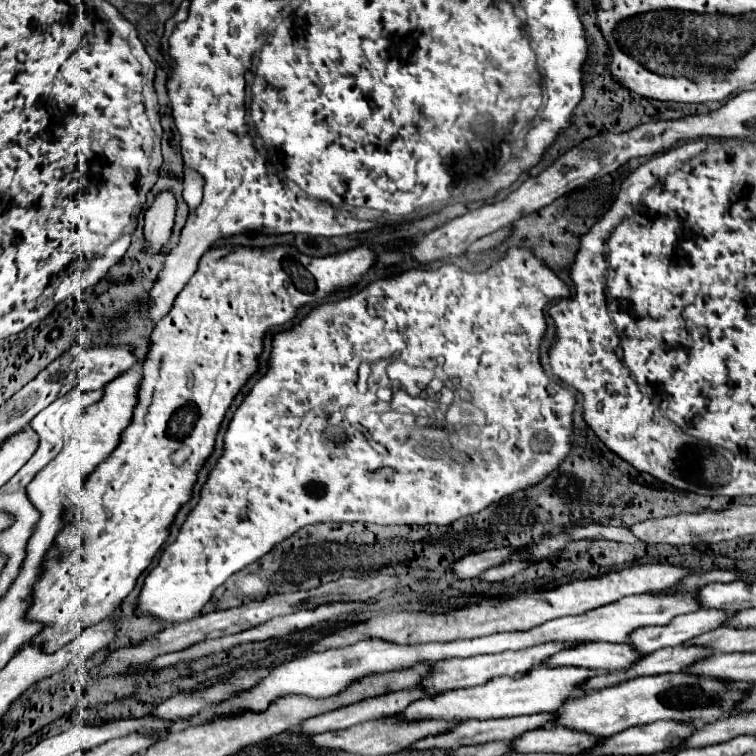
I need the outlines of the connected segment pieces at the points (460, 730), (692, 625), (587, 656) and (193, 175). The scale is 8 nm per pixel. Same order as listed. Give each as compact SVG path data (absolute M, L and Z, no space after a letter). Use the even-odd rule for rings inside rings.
M533 714L533 716L515 716L515 718L497 718L497 720L467 720L455 724L449 732L439 736L427 736L417 740L411 748L405 750L453 750L471 744L487 744L495 740L517 740L525 730L545 728L555 720L555 714Z
M695 610L691 614L675 616L665 626L637 628L635 632L631 632L627 642L643 656L661 648L681 646L689 638L695 638L703 632L717 628L725 618L727 614L723 610Z
M589 642L579 644L571 648L563 648L555 656L549 656L545 660L545 666L579 666L579 668L591 668L597 672L605 670L625 670L629 664L633 664L639 658L639 654L627 644L605 644L605 642Z
M191 168L183 170L183 178L183 192L189 192L189 196L185 196L189 210L195 210L203 198L203 178L197 176L197 172L191 172Z

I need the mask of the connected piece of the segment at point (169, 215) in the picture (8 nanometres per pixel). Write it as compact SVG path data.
M163 190L155 196L153 204L145 212L145 240L151 250L159 250L171 234L177 200L173 192Z

